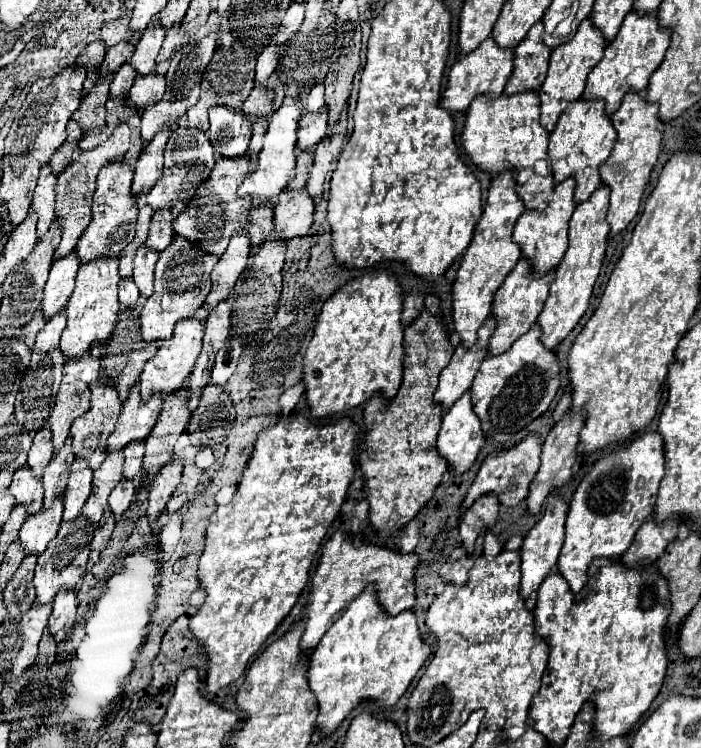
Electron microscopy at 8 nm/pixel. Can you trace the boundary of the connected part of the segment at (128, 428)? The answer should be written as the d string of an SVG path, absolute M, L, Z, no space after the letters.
M135 384L123 402L123 412L115 424L115 432L109 436L107 454L119 452L123 446L127 446L131 440L143 440L153 430L157 416L163 406L163 396L157 392L147 402L141 400L139 386Z

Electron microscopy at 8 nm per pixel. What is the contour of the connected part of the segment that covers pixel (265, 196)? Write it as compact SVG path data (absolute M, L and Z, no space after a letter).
M293 98L291 102L283 102L279 110L275 110L269 116L269 126L263 142L263 150L259 154L259 164L253 174L245 178L245 182L239 186L241 194L249 194L253 204L263 200L277 200L279 192L283 192L289 184L289 180L295 176L295 158L297 158L297 122L301 118L303 104L299 98Z

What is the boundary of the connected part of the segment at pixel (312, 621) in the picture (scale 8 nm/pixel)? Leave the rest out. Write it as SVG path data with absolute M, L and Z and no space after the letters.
M337 530L325 544L315 576L311 578L311 596L303 610L305 630L301 638L301 652L309 656L309 652L317 648L323 634L345 612L349 602L353 602L359 596L359 592L363 592L369 584L375 584L377 602L389 616L397 616L403 610L411 610L415 604L415 584L413 584L415 568L417 568L417 554L399 554L397 550L373 544L363 544L357 548L341 530Z

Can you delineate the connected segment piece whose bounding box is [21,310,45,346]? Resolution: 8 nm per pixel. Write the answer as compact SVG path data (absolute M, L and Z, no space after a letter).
M37 310L35 316L33 316L33 320L23 326L23 330L21 330L21 340L23 340L27 346L31 346L31 344L35 342L35 334L39 332L39 328L41 328L43 324L45 324L45 318L43 318L41 310Z

